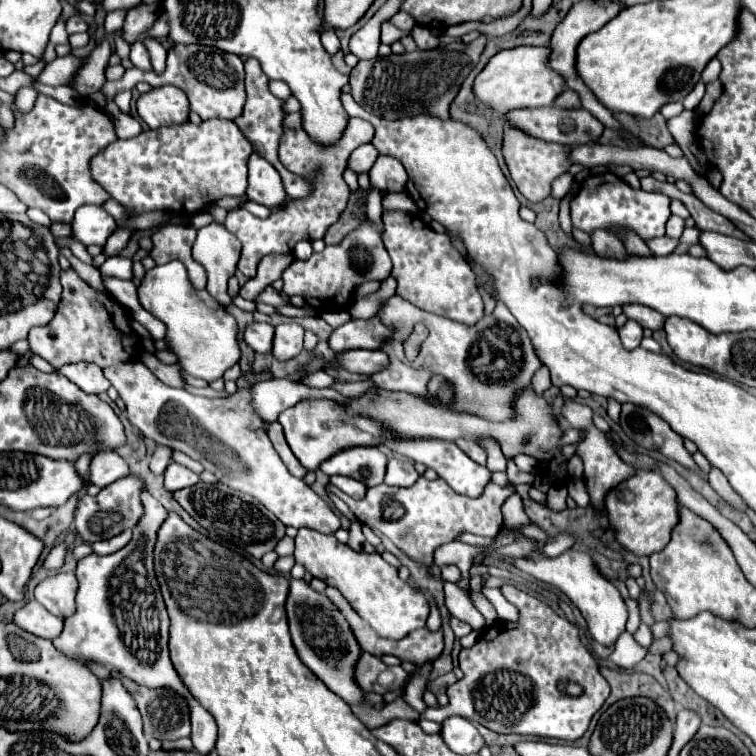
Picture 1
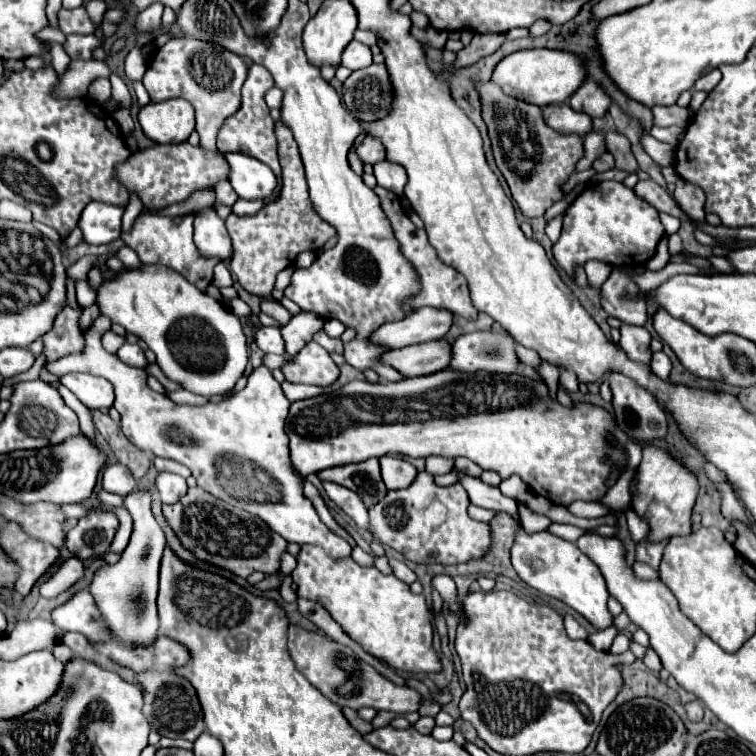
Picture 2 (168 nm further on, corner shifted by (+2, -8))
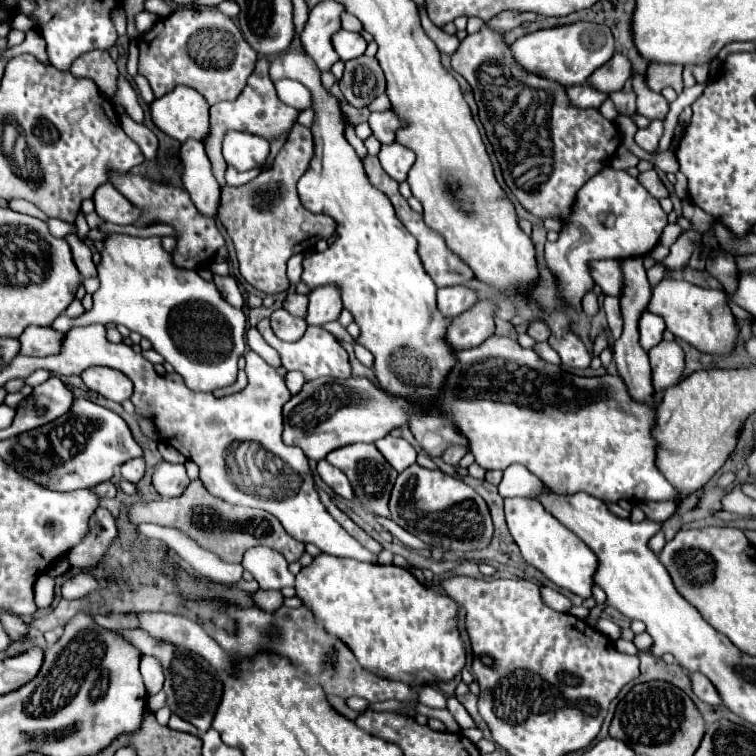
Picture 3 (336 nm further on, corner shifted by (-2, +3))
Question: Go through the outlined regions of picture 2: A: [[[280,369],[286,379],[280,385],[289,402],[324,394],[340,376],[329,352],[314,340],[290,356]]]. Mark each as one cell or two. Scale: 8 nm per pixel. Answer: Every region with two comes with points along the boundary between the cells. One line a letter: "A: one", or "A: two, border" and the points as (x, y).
A: two, border (286, 380), (314, 384), (326, 389)

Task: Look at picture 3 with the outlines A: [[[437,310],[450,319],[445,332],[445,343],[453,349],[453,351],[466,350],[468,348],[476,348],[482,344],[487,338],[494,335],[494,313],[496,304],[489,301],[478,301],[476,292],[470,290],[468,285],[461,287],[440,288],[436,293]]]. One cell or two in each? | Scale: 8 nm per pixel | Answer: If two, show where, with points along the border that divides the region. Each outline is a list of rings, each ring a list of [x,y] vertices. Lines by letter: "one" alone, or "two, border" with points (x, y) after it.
A: two, border (478, 301), (464, 311), (450, 319)

